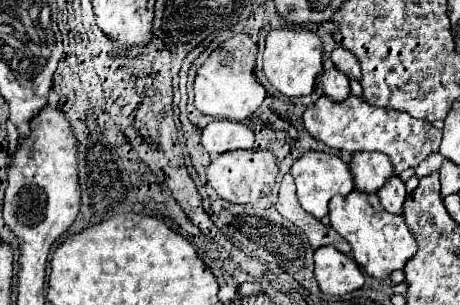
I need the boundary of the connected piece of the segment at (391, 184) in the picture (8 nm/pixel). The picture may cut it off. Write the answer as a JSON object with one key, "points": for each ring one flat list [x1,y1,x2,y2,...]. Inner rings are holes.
{"points":[[397,175,391,177,391,181,387,181,387,185,383,185,383,189,379,189,377,197,379,197,381,205,383,205,389,213,397,213,397,215,403,213,403,201,405,201,407,193,405,193,403,181,401,181]]}

